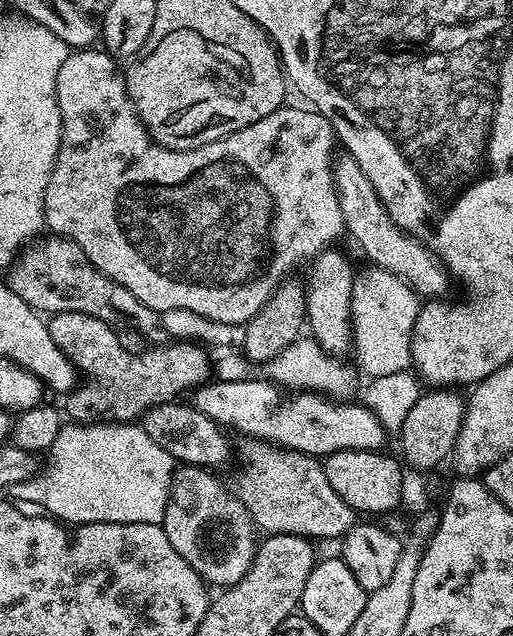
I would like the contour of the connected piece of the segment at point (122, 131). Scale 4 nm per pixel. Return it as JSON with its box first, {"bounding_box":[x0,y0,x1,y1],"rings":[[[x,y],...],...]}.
{"bounding_box":[44,47,346,326],"rings":[[[97,47],[80,48],[71,51],[70,56],[64,58],[64,66],[60,66],[60,74],[56,74],[56,102],[60,106],[62,119],[62,145],[44,194],[46,228],[51,233],[66,236],[72,242],[76,242],[76,246],[84,250],[84,254],[94,263],[95,268],[118,282],[120,286],[124,286],[124,290],[130,290],[136,298],[140,298],[140,302],[144,302],[144,306],[148,306],[154,312],[161,314],[168,310],[192,310],[192,314],[200,314],[209,320],[245,326],[269,302],[274,292],[278,291],[285,272],[290,272],[301,264],[309,265],[320,253],[337,245],[337,240],[346,232],[344,214],[340,210],[340,202],[334,189],[334,129],[317,110],[311,110],[309,107],[306,109],[283,106],[268,114],[268,118],[260,118],[259,121],[244,126],[244,130],[228,134],[216,142],[208,142],[192,150],[166,149],[147,134],[142,119],[136,114],[128,98],[126,78],[118,64],[119,61],[105,50],[99,50]]]}

